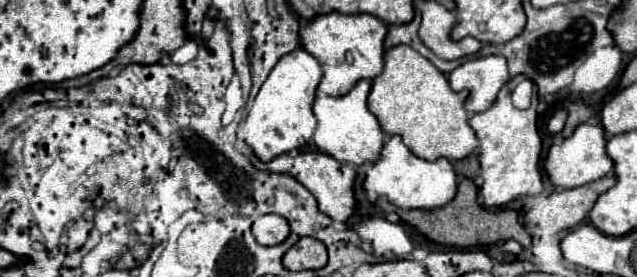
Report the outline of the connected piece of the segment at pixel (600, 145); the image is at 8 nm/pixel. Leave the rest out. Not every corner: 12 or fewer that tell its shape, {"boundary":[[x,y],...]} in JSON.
{"boundary":[[580,124],[544,160],[554,186],[608,176],[604,130]]}

